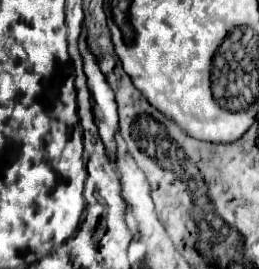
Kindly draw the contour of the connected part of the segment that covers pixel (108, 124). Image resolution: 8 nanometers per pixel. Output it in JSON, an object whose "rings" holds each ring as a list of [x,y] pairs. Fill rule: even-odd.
{"rings":[[[82,33],[80,37],[80,53],[84,57],[84,71],[88,77],[88,87],[90,87],[90,95],[92,95],[92,111],[94,111],[94,119],[96,125],[100,129],[100,137],[110,153],[110,157],[114,159],[114,151],[116,151],[116,143],[114,143],[114,133],[118,129],[118,115],[116,115],[116,101],[114,101],[114,93],[108,87],[104,75],[100,73],[100,69],[96,67],[94,57],[86,51],[86,41],[84,41],[86,33]]]}

